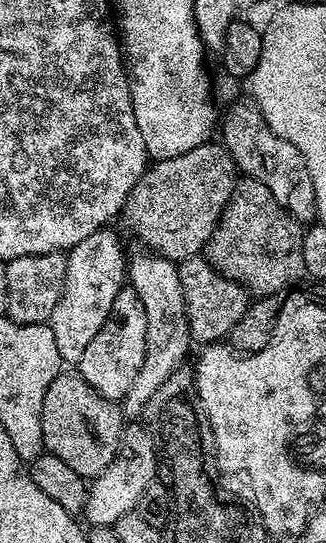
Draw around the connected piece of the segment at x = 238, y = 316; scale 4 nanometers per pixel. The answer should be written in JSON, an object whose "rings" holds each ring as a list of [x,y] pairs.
{"rings":[[[205,257],[186,258],[177,263],[177,268],[182,295],[186,301],[186,319],[191,339],[195,343],[202,342],[201,344],[221,343],[232,332],[232,328],[240,324],[252,301],[251,295],[211,268]]]}

